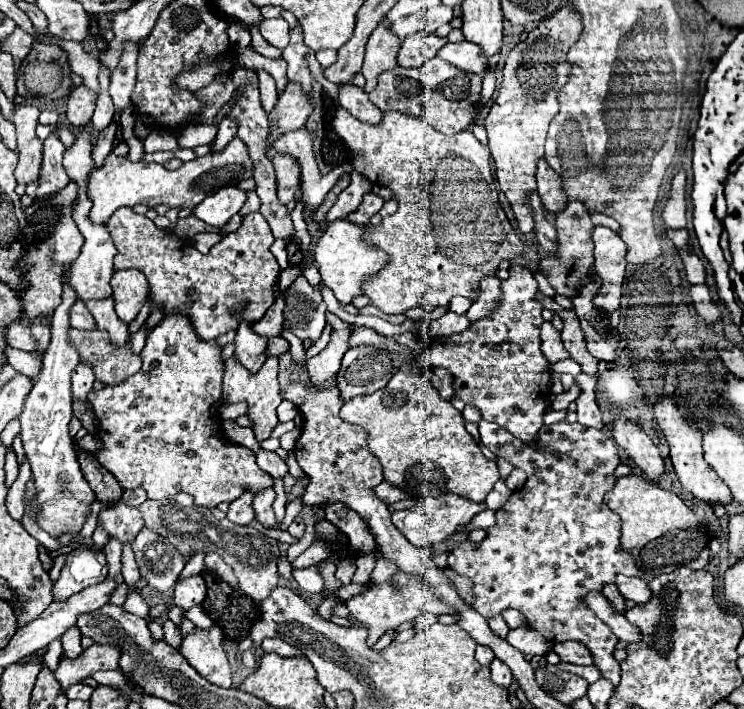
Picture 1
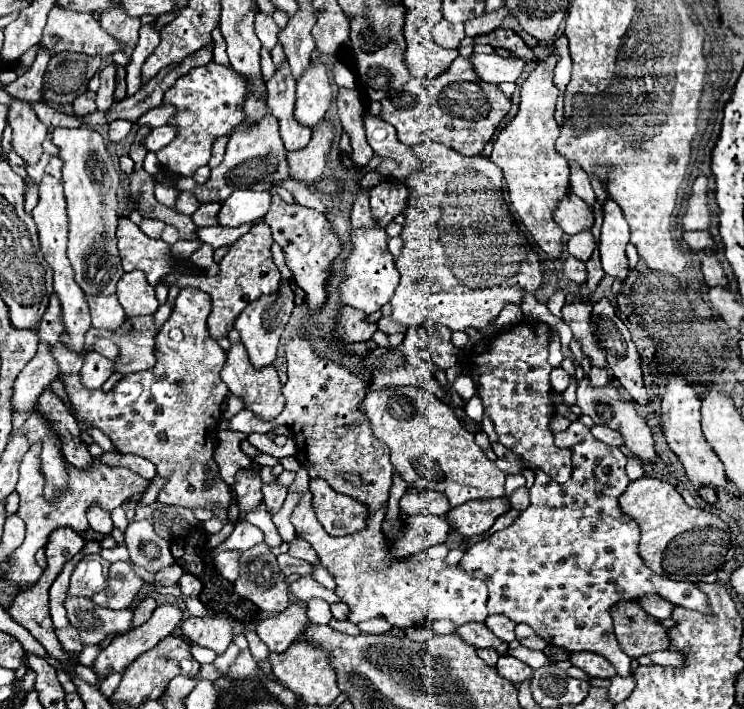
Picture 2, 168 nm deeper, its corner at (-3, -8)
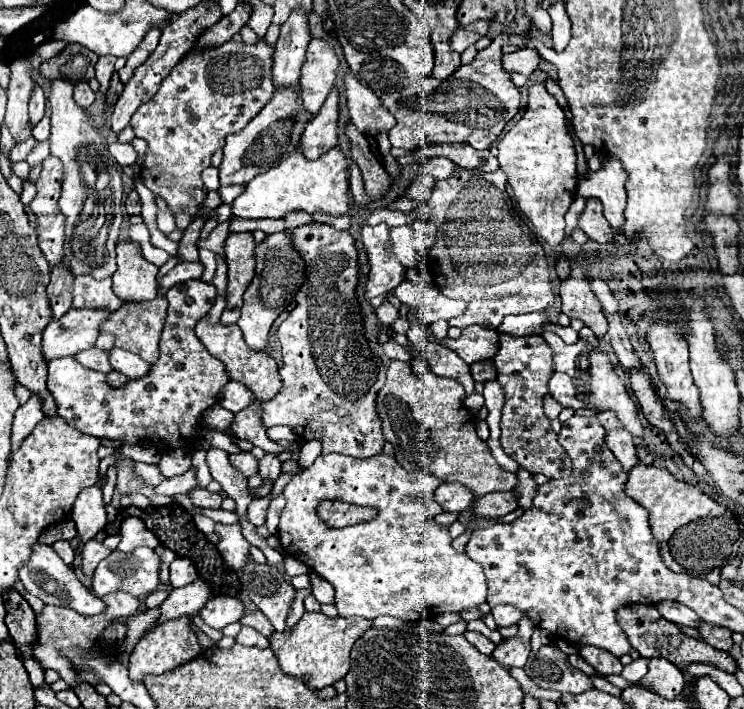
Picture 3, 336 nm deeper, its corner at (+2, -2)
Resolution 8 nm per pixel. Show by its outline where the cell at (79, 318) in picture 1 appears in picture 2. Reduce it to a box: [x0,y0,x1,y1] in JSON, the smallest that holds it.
[93,337,119,359]

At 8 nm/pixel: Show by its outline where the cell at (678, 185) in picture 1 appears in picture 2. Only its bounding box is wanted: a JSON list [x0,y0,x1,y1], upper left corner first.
[681,175,709,231]

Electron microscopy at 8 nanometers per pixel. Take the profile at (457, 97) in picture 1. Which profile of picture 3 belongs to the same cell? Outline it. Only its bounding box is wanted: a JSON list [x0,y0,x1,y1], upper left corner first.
[382,33,530,151]

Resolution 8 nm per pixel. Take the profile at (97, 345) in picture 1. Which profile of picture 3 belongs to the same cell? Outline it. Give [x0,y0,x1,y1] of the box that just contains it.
[102,297,168,363]

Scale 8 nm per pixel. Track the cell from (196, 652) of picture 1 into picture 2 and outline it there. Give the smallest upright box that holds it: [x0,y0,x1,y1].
[179,615,233,655]

